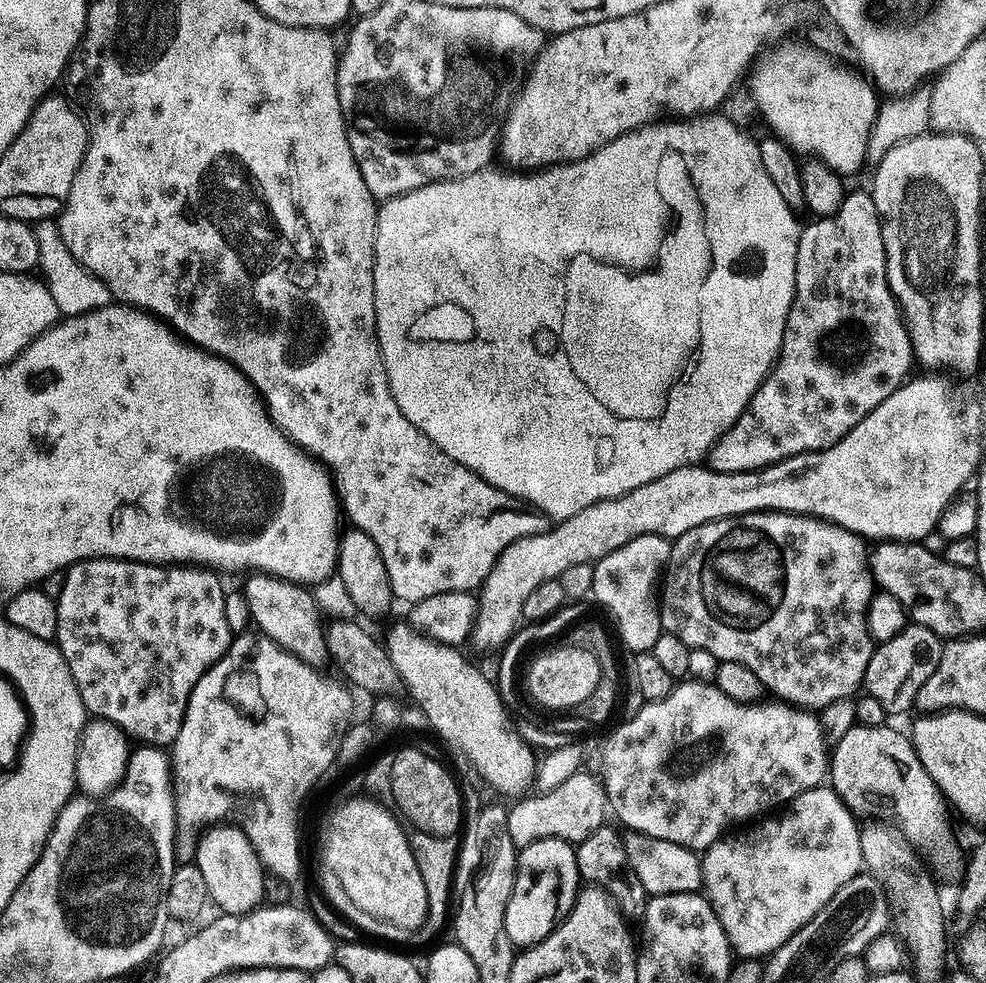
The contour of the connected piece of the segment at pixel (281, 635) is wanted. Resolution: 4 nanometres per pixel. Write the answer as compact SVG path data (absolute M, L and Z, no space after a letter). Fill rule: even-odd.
M253 573L242 588L249 617L258 624L267 639L275 641L281 648L294 653L308 664L323 665L327 661L328 647L325 644L325 627L321 611L313 593L305 586L268 573Z

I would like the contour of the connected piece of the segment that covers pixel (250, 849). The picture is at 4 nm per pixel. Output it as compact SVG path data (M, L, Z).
M233 824L211 825L204 836L197 839L194 863L206 882L209 899L228 916L253 912L263 903L266 870L248 836Z

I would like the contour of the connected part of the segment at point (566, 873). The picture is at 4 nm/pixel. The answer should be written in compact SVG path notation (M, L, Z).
M554 838L535 840L525 848L519 849L518 855L520 855L520 869L515 869L514 872L512 894L508 899L504 925L513 945L523 950L542 942L566 919L569 910L576 904L576 894L582 887L582 877L576 861L575 847L569 841Z

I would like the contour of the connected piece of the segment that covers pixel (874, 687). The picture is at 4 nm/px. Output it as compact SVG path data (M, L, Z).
M905 623L896 636L881 643L873 651L864 675L863 687L867 695L876 697L885 713L913 711L916 695L940 665L946 647L945 641L940 640L943 639L924 624Z

